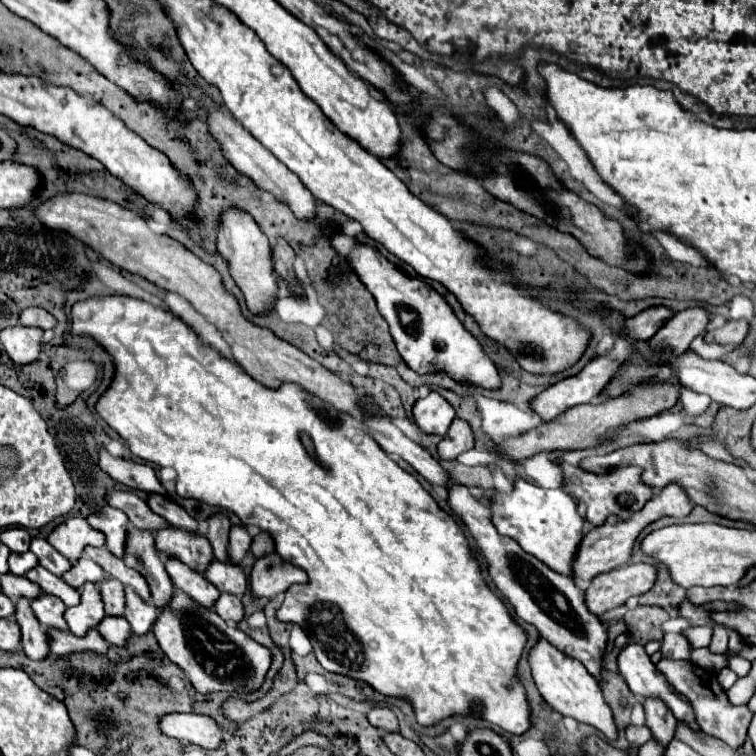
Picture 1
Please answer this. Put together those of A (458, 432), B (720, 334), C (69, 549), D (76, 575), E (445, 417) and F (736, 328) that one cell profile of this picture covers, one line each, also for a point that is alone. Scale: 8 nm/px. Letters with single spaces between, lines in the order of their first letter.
A
B F
C
D
E

